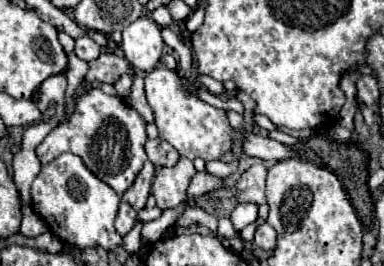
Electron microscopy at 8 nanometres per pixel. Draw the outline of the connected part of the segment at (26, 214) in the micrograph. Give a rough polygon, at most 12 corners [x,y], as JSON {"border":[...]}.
{"border":[[22,208],[20,234],[36,238],[46,232],[44,222],[36,212]]}

